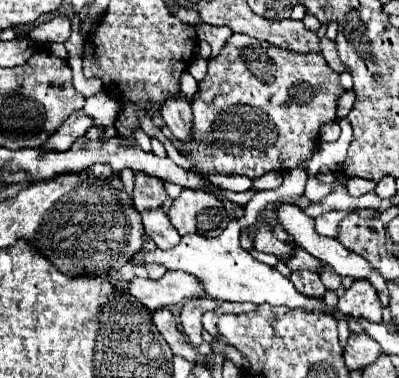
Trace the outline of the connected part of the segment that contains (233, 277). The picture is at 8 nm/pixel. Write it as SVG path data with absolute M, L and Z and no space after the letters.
M240 218L240 220L230 220L226 230L218 238L204 238L200 234L186 234L186 236L182 236L180 244L170 250L158 250L158 248L154 252L140 250L134 256L134 262L136 264L156 262L156 264L164 264L168 270L182 270L182 272L194 274L204 282L206 296L210 296L210 298L228 300L228 302L252 302L252 304L268 302L272 306L304 308L304 310L316 310L316 312L330 314L338 322L346 322L346 324L354 322L352 316L342 314L338 308L326 310L324 298L304 296L302 292L298 292L294 288L290 278L282 276L276 268L258 262L250 252L246 252L240 246L240 234L242 234L242 228L246 228L246 226L248 226L248 222L244 218Z

